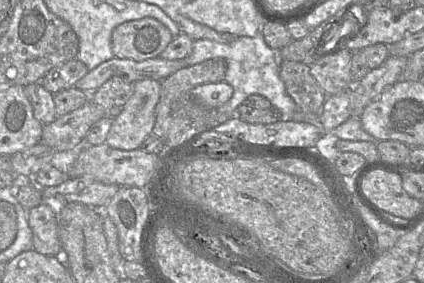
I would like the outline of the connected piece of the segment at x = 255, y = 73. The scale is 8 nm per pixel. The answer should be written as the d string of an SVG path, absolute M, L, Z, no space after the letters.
M260 31L253 38L237 37L228 44L220 44L208 39L195 40L193 41L192 52L184 58L184 62L188 66L192 66L214 58L223 58L227 62L224 81L232 86L233 96L217 109L219 112L228 115L229 119L236 115L237 108L243 104L248 96L261 95L270 101L272 108L278 112L281 121L318 124L318 114L306 114L300 111L286 92L285 84L280 78L278 53L265 44Z

